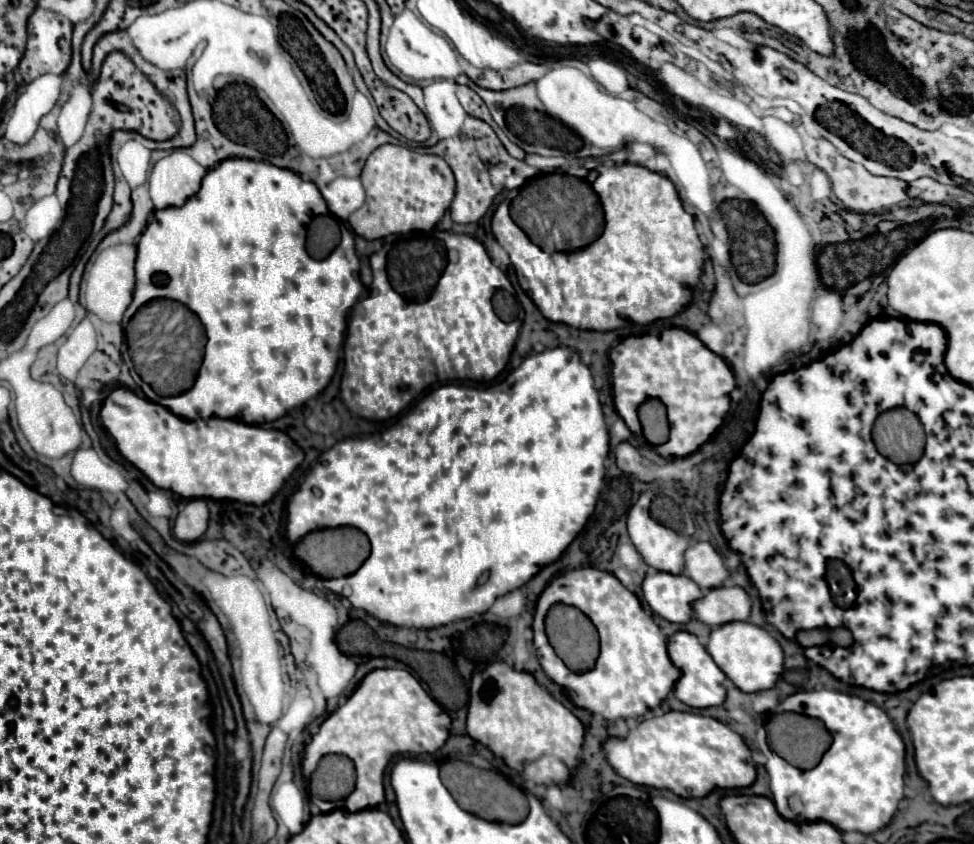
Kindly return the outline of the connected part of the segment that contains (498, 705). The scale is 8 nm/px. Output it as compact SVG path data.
M493 662L473 672L465 730L493 754L509 756L511 768L527 780L545 786L567 784L583 744L583 724L537 684L533 674L517 672L505 662Z

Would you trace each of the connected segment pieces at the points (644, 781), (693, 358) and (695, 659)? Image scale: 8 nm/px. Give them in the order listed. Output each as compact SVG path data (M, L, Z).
M671 710L665 712L663 716L643 720L633 730L629 730L625 738L613 738L613 736L607 738L601 748L611 768L625 780L639 786L665 788L681 798L703 798L713 788L743 788L753 784L755 780L755 766L751 760L751 752L745 746L743 738L723 722L693 712Z
M667 328L661 334L645 334L645 336L629 336L623 342L619 342L609 352L611 360L611 386L613 386L613 404L619 416L625 420L627 428L639 436L641 426L635 414L635 406L639 406L647 398L659 398L667 406L667 416L671 424L669 440L655 450L661 456L689 456L693 454L703 442L709 440L709 436L721 426L729 406L731 406L731 390L735 388L735 378L731 368L725 364L721 356L711 352L695 334L683 330L683 328Z
M683 630L675 632L673 636L667 638L667 650L669 650L671 662L681 670L681 678L675 684L673 694L683 704L687 704L691 708L709 708L709 706L723 704L723 700L725 700L725 688L723 688L725 674L713 662L713 658L707 654L707 650L699 644L697 636L693 636L691 632L683 632Z

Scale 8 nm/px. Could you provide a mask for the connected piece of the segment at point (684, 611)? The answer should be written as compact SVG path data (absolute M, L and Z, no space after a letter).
M649 568L643 580L643 596L651 610L661 618L683 624L691 618L691 602L703 596L703 590L683 574L669 574Z

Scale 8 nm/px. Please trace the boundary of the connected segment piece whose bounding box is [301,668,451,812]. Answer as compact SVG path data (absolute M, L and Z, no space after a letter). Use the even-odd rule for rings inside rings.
M373 670L361 680L347 702L321 724L319 732L305 746L301 770L303 776L309 776L325 754L349 756L357 768L357 788L345 798L345 810L359 812L375 808L385 800L383 772L391 756L401 752L435 754L445 744L449 726L451 718L407 670Z

